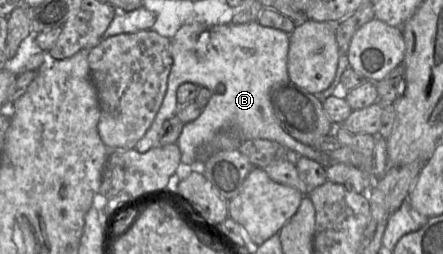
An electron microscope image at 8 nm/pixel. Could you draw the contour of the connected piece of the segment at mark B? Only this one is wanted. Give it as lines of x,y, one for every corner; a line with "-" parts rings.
258,21
224,25
191,23
182,25
170,41
173,63
168,76
167,91
152,125
135,146
139,153
158,146
159,133
164,122
173,117
180,108
177,101
178,87
183,83
194,83
208,88
212,94
201,115
184,124
176,143
180,149
181,163
190,165
193,171
200,170
204,164
197,160
197,149
209,145
219,132
228,127
236,129
242,141
276,141
286,149
318,162
324,168
330,166
328,152
305,145
284,131
269,100
273,85
289,81
287,62
290,34
262,26

